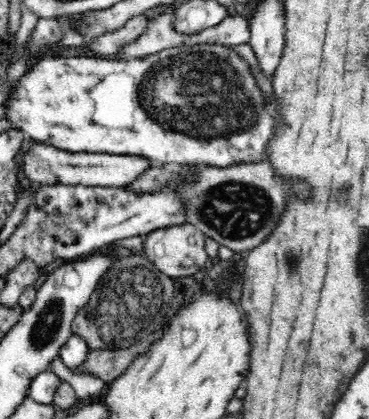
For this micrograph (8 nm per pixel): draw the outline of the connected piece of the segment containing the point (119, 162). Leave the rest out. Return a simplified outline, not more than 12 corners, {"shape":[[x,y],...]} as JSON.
{"shape":[[36,142],[25,175],[40,185],[127,187],[153,161]]}

